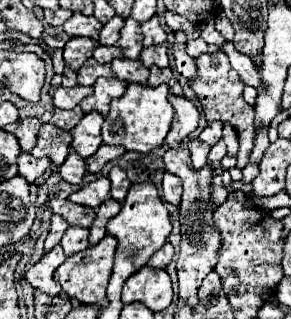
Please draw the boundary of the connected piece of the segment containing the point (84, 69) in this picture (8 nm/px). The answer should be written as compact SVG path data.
M88 59L78 69L78 85L94 85L98 77L114 77L114 71L110 69L110 65L100 65L94 59Z

